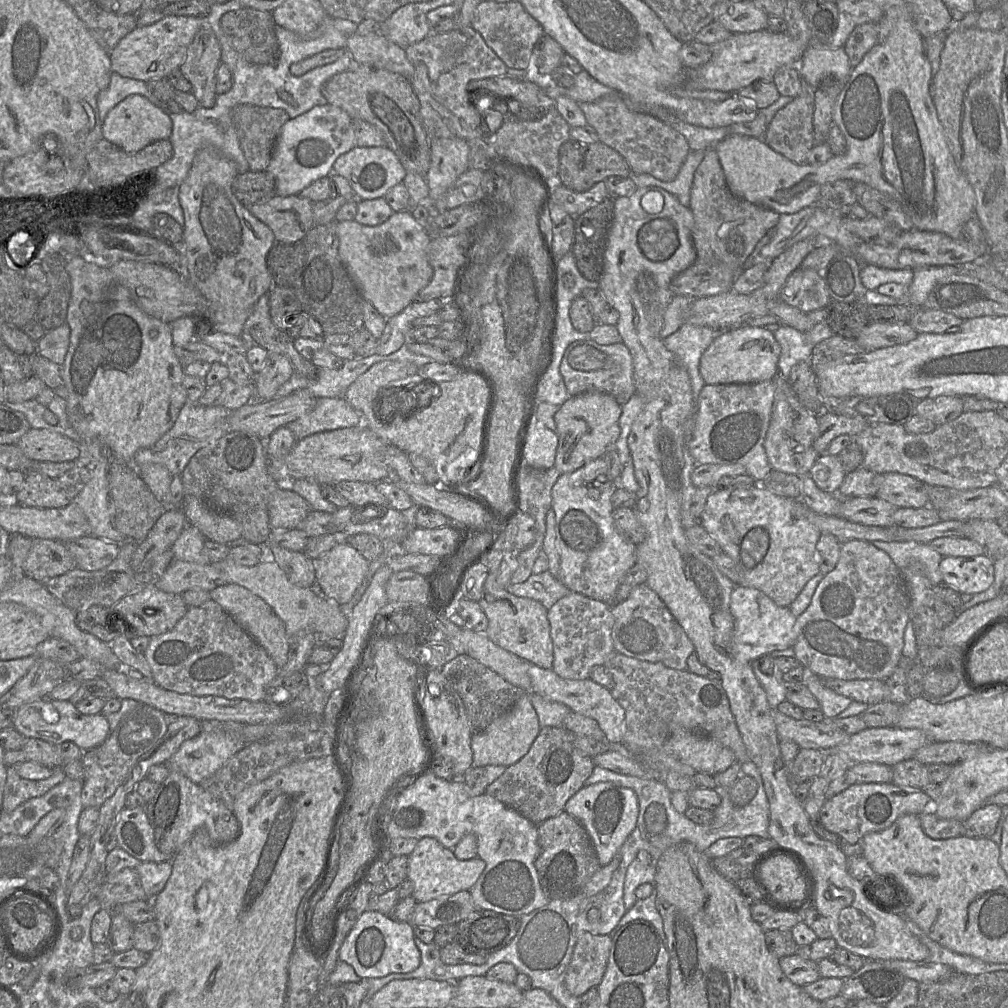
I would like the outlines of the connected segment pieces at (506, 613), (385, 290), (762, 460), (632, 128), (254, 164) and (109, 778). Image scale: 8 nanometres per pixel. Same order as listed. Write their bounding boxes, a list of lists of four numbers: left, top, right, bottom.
[[478,549,554,669],[335,212,433,319],[688,380,774,481],[575,96,690,181],[232,104,290,171],[81,704,166,808]]

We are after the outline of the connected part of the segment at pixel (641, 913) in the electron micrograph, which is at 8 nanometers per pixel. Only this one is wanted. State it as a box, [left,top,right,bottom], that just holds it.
[608,883,668,949]

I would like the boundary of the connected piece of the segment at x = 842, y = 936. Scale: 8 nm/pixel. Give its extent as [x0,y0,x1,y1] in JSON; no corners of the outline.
[599,187,929,961]

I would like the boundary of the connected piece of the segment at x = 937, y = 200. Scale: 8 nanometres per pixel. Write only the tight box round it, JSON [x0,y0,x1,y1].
[712,2,976,238]

